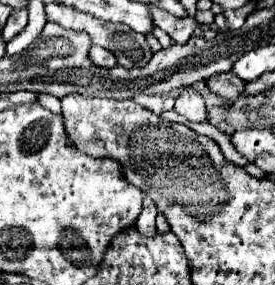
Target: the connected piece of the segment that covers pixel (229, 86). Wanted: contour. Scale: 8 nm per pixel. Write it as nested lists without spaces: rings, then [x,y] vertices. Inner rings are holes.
[[[220,72],[218,76],[212,76],[206,80],[206,88],[208,88],[208,92],[212,92],[220,98],[232,98],[238,92],[242,92],[244,82],[238,76],[234,76],[232,72]]]

